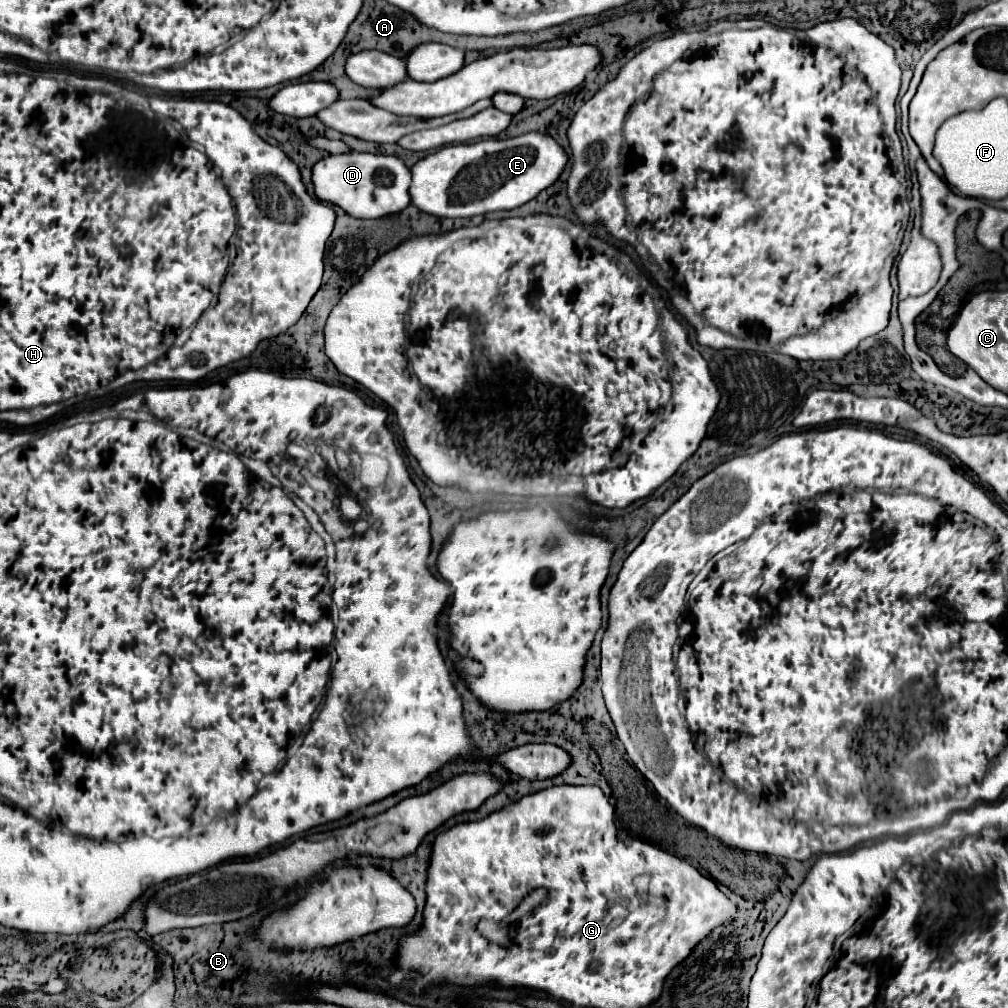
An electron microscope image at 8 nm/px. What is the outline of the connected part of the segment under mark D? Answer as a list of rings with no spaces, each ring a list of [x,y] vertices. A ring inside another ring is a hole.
[[[344,153],[320,159],[312,169],[316,197],[320,201],[340,205],[348,215],[358,219],[380,219],[398,213],[410,205],[412,173],[402,159],[394,155]]]

